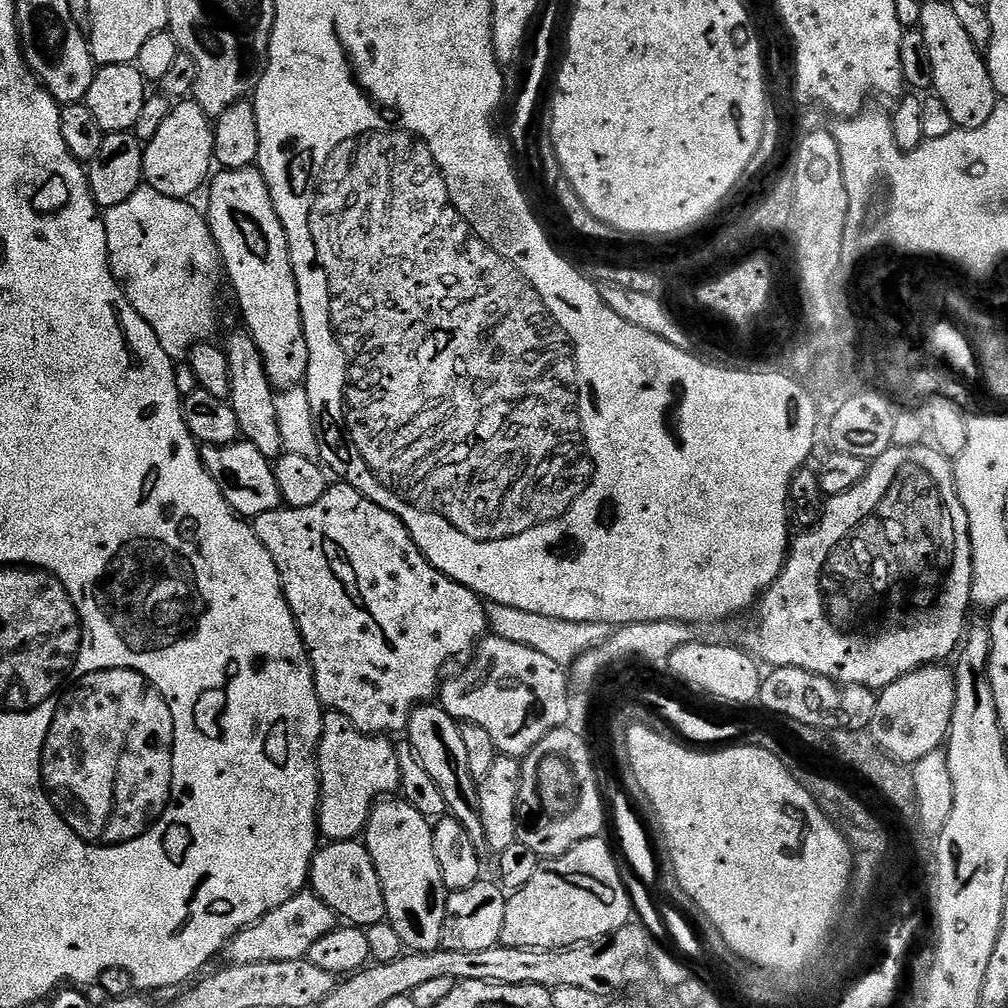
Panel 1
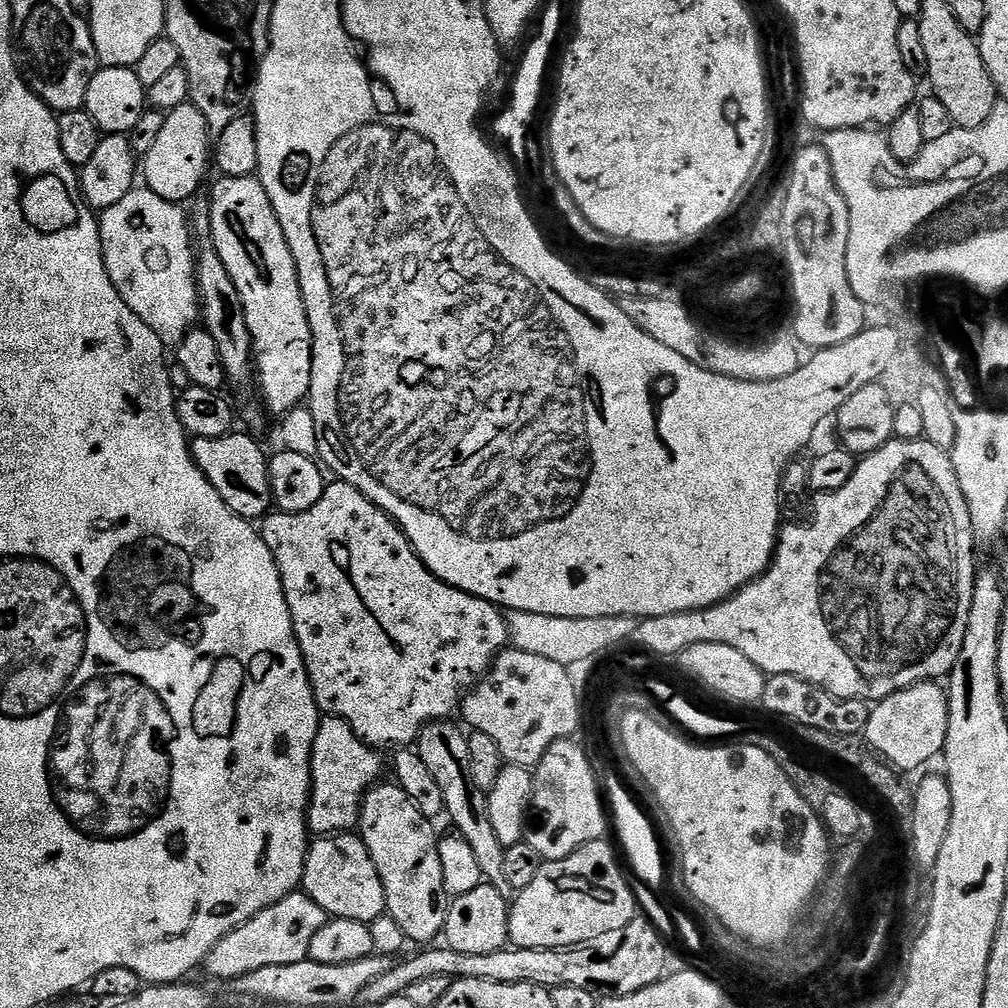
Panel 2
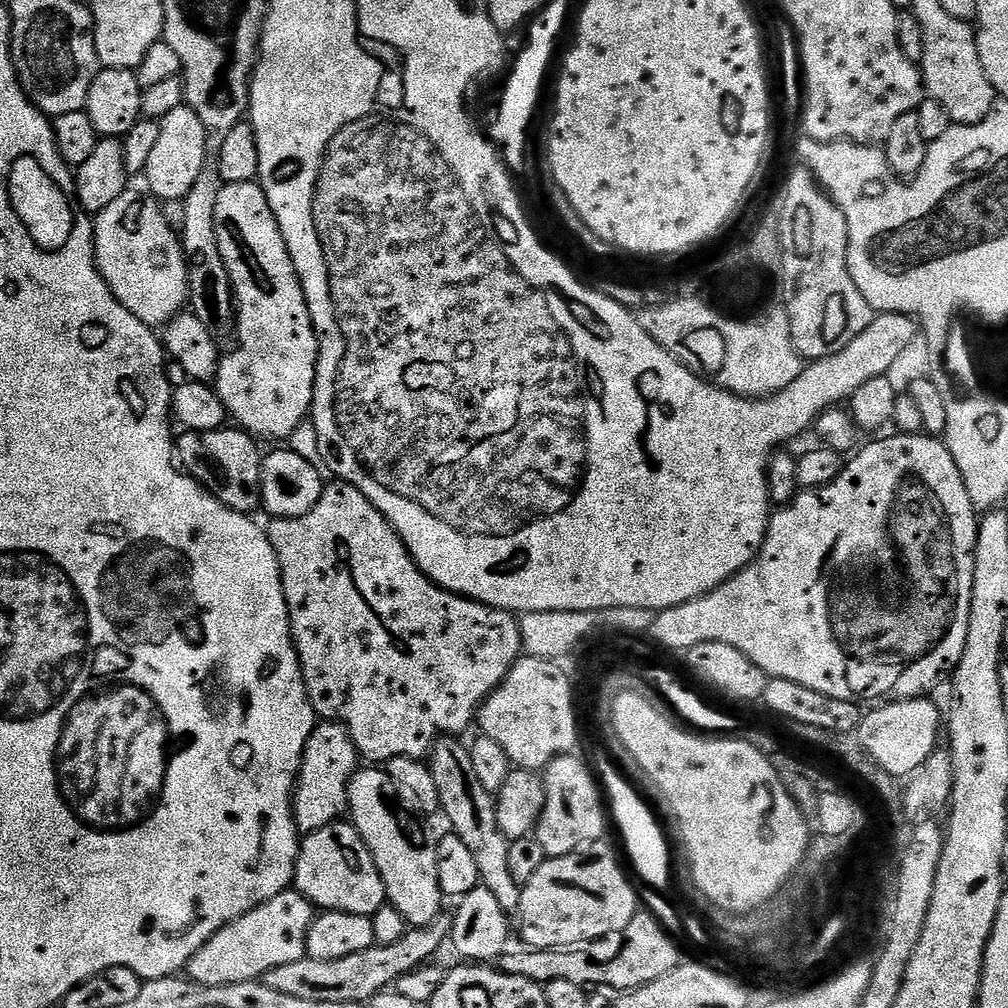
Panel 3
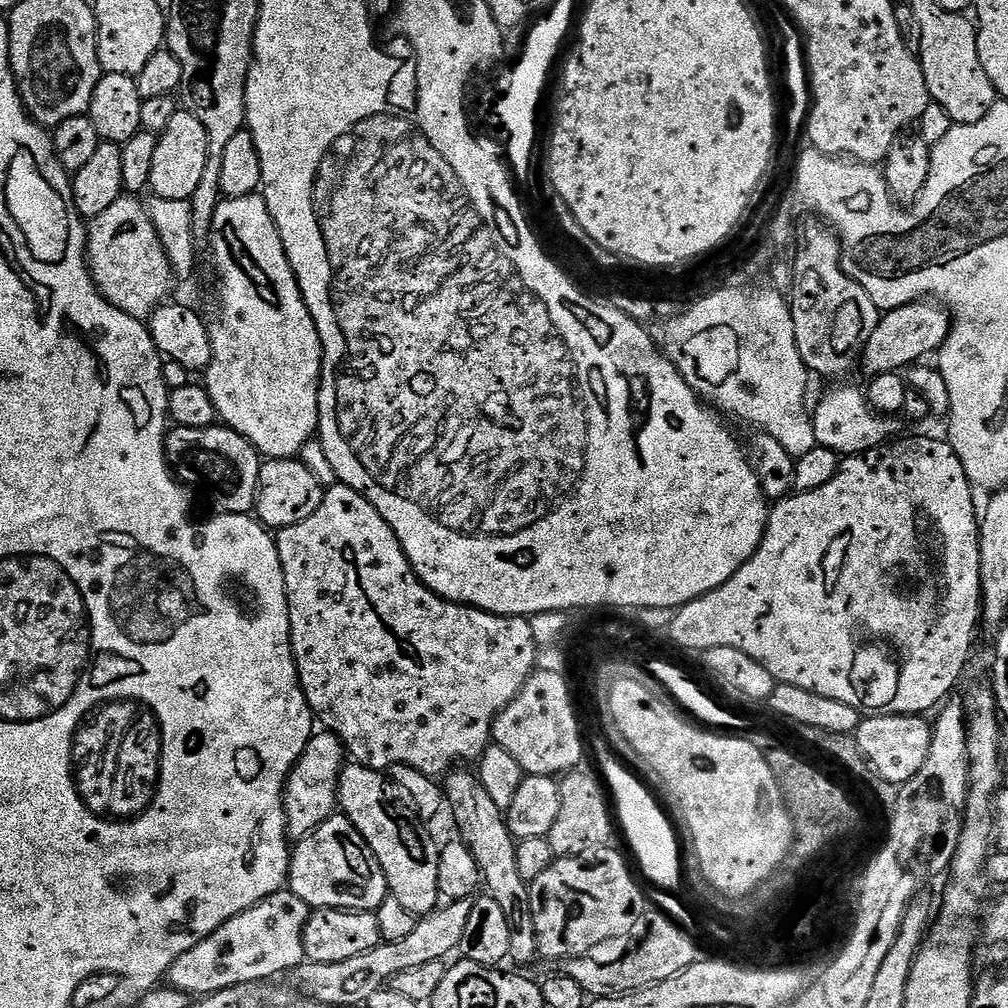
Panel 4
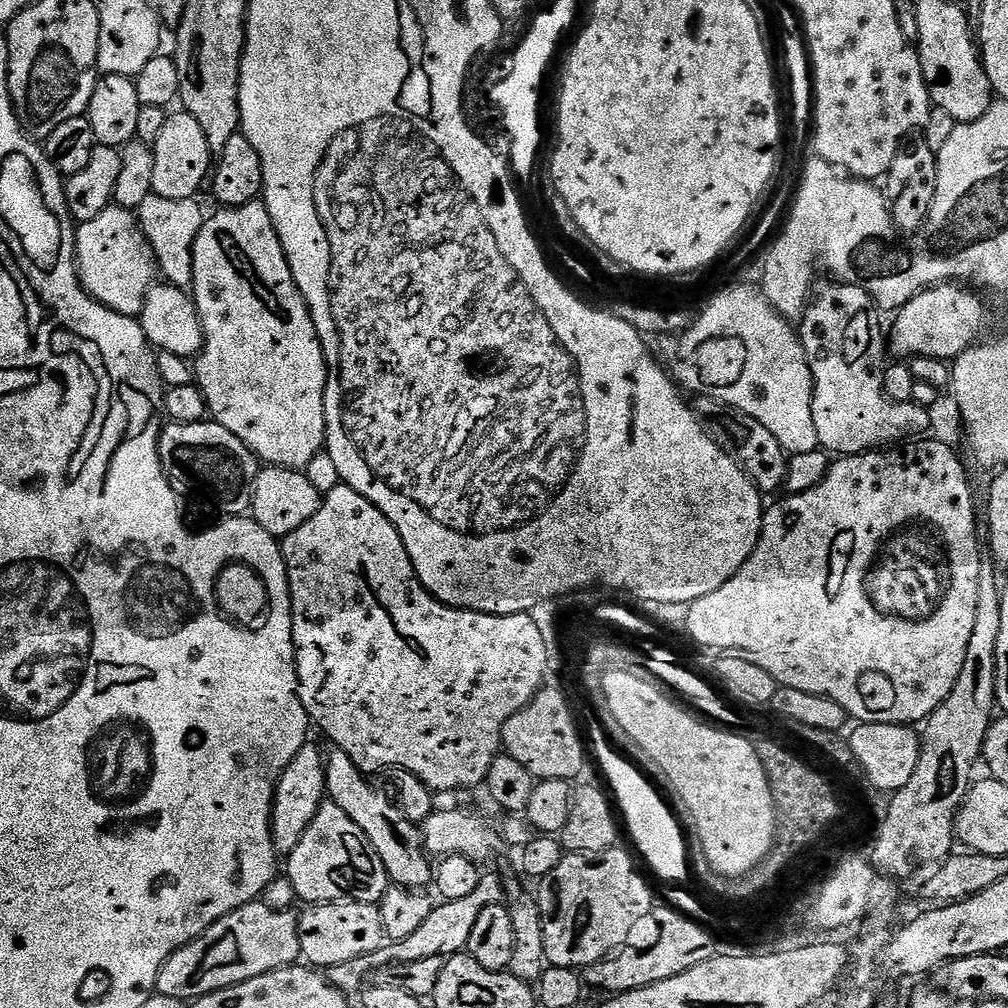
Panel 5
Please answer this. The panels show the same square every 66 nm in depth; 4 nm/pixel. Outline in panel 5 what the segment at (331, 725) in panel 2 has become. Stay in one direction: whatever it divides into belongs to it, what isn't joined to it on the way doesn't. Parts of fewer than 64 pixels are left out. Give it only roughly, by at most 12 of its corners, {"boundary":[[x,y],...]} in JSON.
{"boundary":[[315,742],[276,784],[272,841],[287,858],[326,800]]}

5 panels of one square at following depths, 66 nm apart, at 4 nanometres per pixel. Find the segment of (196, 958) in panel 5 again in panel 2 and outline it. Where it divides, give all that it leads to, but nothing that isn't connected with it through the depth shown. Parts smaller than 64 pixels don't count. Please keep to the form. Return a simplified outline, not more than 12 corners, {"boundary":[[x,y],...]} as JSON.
{"boundary":[[292,892],[219,940],[206,969],[234,982],[308,959],[329,914]]}

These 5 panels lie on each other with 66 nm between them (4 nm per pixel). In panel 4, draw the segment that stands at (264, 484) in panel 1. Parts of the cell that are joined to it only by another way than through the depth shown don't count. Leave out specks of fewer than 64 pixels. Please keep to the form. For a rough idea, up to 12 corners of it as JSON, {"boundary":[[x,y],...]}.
{"boundary":[[173,427],[169,469],[221,513],[255,509],[262,457],[233,428]]}

